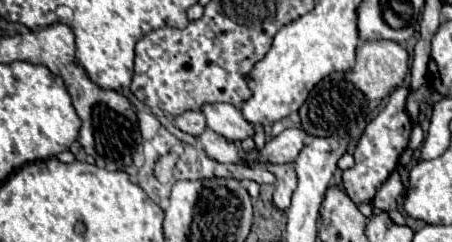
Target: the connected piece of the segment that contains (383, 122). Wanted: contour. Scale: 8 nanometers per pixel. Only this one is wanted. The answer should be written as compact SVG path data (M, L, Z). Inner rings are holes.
M396 88L390 94L388 106L366 126L366 130L364 130L364 134L362 134L356 150L354 150L356 166L350 170L344 170L344 174L342 174L344 190L358 204L360 202L372 202L374 194L386 182L390 172L396 170L398 156L408 146L408 138L412 132L412 120L406 114L406 96L408 96L408 88Z

